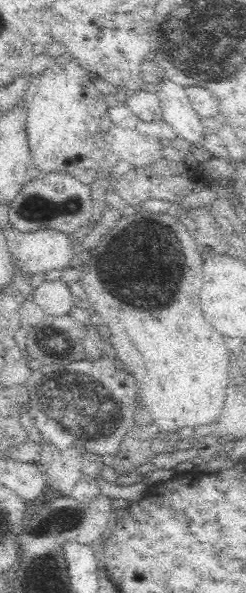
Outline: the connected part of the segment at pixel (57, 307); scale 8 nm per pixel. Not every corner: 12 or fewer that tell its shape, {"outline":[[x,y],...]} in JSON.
{"outline":[[44,281],[31,298],[46,316],[67,315],[77,302],[68,283]]}

